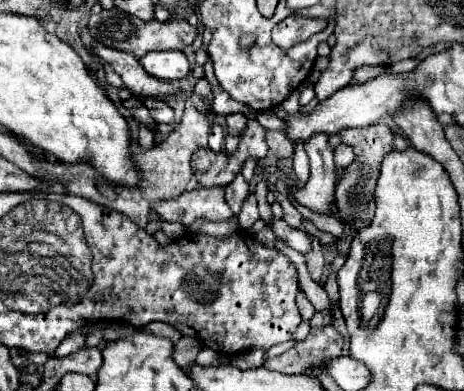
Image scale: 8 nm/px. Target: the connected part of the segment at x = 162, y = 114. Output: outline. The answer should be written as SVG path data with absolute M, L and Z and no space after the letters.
M165 104L165 106L151 106L149 108L151 116L155 122L165 122L165 124L173 124L173 110Z

